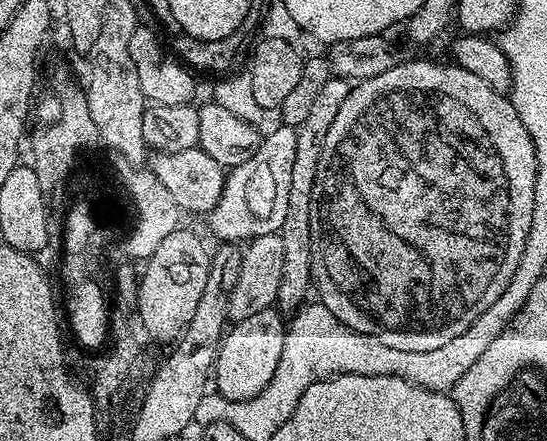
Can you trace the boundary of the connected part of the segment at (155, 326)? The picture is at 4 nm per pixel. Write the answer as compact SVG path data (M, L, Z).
M179 227L161 241L160 247L156 247L150 257L145 258L146 270L140 273L136 285L136 302L138 317L152 340L170 343L181 337L186 324L196 312L200 295L204 295L211 256L211 250L202 246L196 234L189 233L185 227Z

